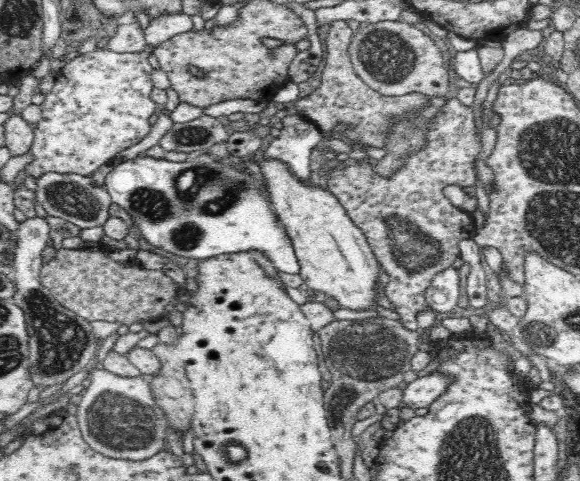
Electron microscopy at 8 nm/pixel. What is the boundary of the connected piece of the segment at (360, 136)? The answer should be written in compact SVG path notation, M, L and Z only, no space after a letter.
M345 20L332 21L327 33L327 49L325 51L325 68L322 72L321 87L310 95L297 99L295 107L301 115L312 121L322 131L331 131L339 123L347 123L344 134L349 139L360 141L362 145L381 148L385 139L391 135L391 119L401 117L413 109L419 109L429 103L426 96L420 93L410 93L400 96L381 95L371 89L358 75L352 66L348 47L353 38Z

